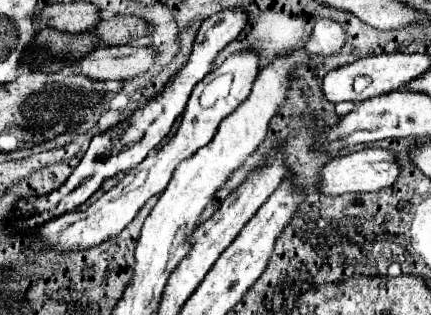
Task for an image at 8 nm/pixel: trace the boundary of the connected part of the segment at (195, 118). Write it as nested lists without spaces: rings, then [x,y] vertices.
[[[242,50],[242,52],[232,54],[220,68],[210,72],[210,76],[204,76],[204,80],[200,80],[198,86],[194,86],[192,96],[188,100],[188,106],[182,114],[182,122],[178,126],[178,132],[168,140],[168,144],[164,148],[146,156],[146,160],[142,160],[142,164],[132,168],[112,190],[108,190],[104,196],[100,196],[88,210],[66,212],[62,216],[46,222],[42,226],[42,232],[40,232],[36,242],[38,244],[50,242],[60,250],[90,248],[90,246],[96,246],[102,240],[112,238],[118,232],[122,232],[124,226],[128,222],[132,222],[132,218],[146,204],[148,198],[166,190],[174,168],[184,158],[194,154],[198,148],[206,146],[214,138],[218,124],[226,116],[230,116],[250,96],[252,82],[256,80],[258,72],[260,72],[260,60],[258,60],[258,54],[254,50]]]

